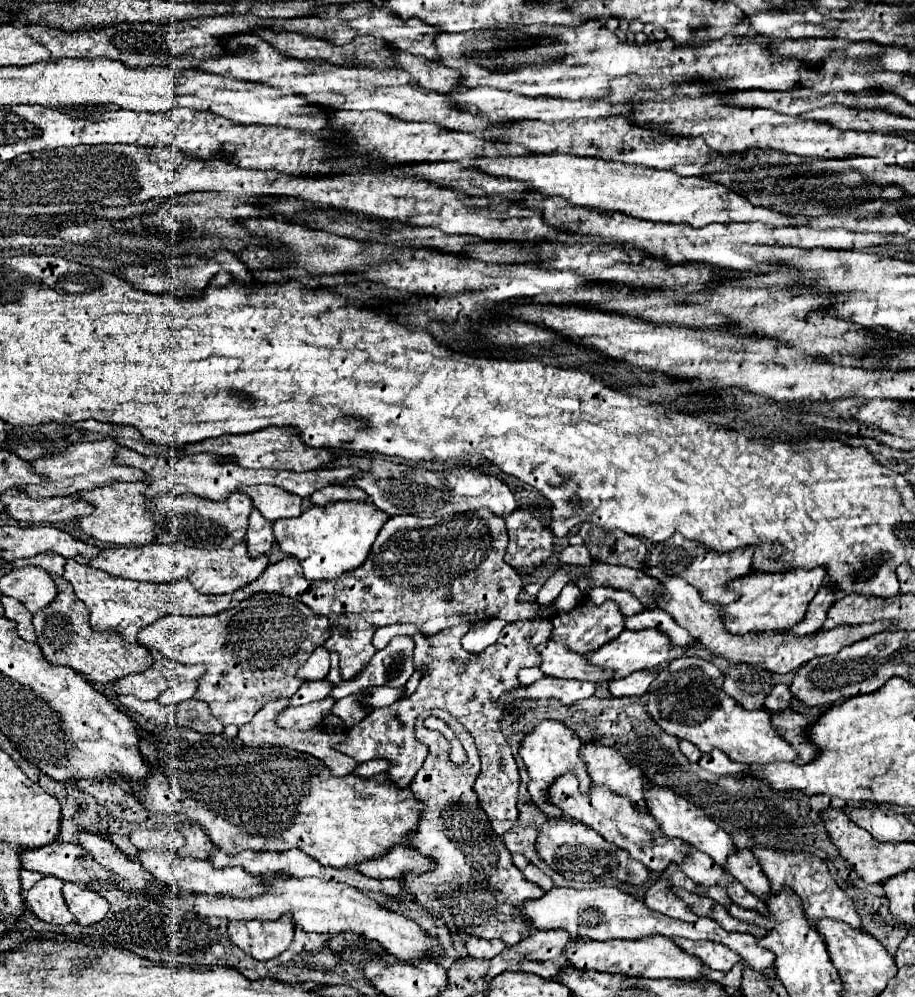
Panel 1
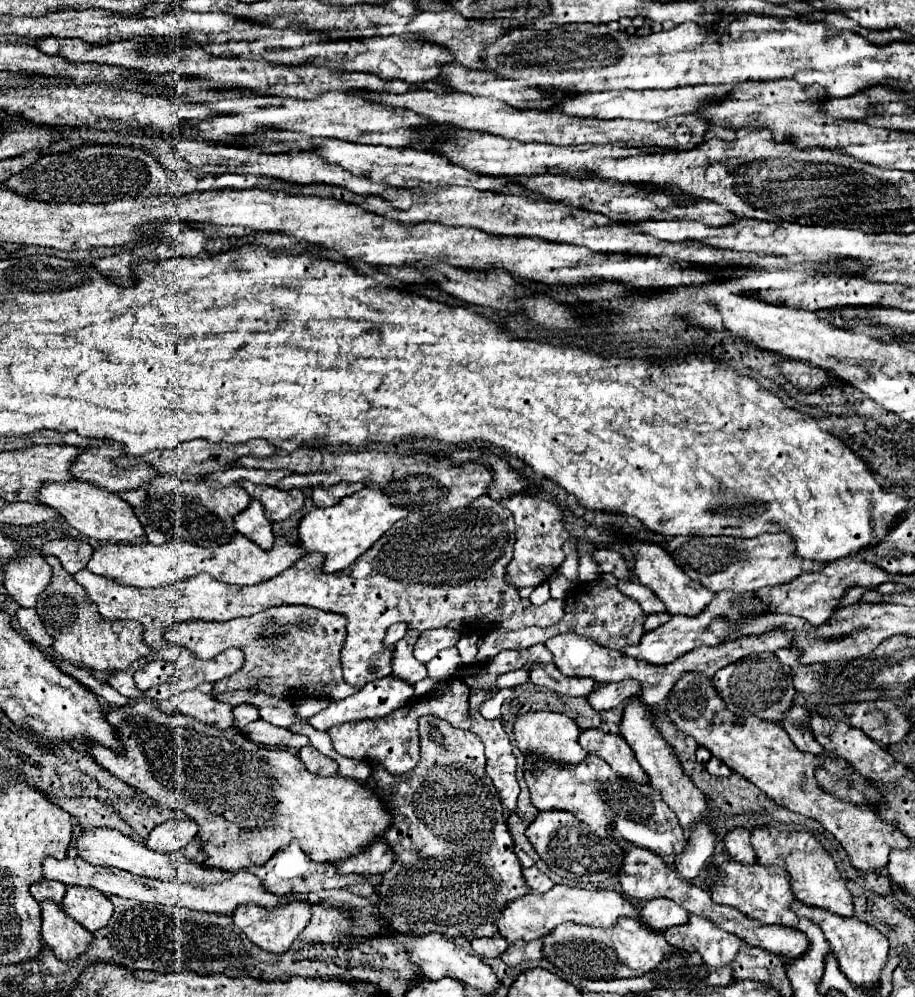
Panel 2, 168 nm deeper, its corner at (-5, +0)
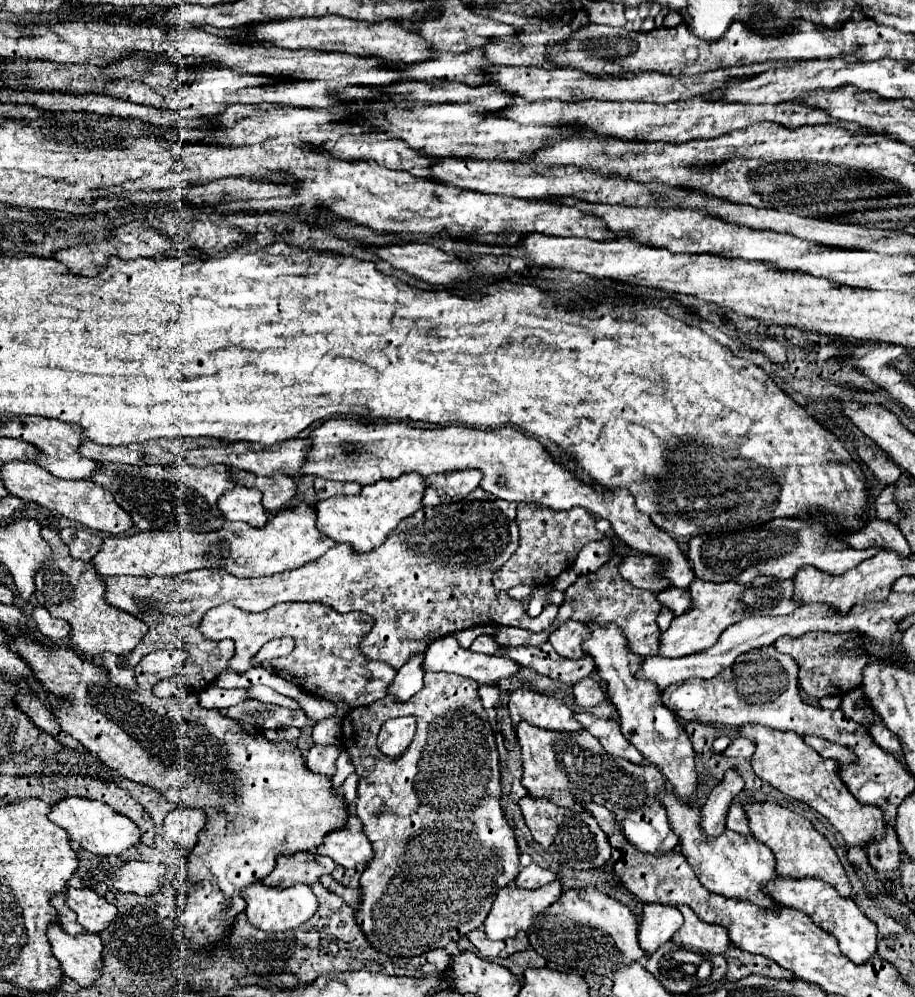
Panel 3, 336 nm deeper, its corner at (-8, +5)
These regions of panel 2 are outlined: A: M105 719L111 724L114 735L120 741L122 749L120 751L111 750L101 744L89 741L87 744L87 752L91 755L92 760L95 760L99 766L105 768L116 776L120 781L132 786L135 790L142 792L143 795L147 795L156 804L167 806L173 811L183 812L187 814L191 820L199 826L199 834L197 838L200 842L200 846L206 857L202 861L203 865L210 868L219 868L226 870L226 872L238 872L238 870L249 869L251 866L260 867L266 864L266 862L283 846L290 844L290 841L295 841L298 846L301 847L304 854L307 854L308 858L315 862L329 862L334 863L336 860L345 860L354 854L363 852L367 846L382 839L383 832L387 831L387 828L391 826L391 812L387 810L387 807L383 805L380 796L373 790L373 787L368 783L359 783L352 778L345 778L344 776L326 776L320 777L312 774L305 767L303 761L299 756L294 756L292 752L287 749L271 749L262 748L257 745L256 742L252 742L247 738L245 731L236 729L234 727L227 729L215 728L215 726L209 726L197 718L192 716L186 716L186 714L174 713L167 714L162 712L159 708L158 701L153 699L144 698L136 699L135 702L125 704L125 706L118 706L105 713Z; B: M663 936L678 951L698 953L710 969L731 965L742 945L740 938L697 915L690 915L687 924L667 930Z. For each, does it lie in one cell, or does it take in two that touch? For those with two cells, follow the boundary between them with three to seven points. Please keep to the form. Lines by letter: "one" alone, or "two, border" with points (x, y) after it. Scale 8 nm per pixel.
A: one
B: one

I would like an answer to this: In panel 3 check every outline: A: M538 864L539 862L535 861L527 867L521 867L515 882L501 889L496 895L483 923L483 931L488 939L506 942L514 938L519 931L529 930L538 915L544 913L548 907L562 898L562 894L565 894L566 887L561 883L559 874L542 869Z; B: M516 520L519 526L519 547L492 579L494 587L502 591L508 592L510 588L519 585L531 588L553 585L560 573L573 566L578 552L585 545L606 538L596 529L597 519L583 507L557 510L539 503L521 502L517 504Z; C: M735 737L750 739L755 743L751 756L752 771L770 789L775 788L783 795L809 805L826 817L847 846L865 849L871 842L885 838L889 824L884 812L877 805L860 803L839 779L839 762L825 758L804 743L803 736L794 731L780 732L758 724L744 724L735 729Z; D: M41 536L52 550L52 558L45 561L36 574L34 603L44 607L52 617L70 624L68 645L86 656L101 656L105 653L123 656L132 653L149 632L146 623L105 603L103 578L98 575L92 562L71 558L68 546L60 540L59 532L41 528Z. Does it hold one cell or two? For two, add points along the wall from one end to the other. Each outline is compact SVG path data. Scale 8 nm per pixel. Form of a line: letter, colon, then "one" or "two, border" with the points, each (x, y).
A: two, border (558, 879), (532, 889), (522, 888), (514, 882)
B: one
C: one
D: one

